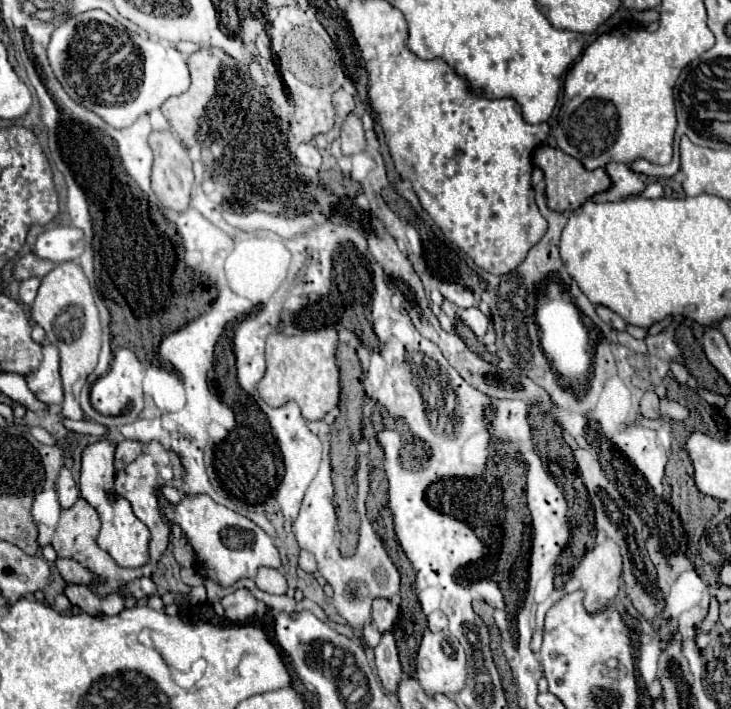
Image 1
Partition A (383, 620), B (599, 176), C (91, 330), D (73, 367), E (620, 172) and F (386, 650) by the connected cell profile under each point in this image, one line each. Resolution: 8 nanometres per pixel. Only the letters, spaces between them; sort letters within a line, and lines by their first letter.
A
B
C D
E
F

